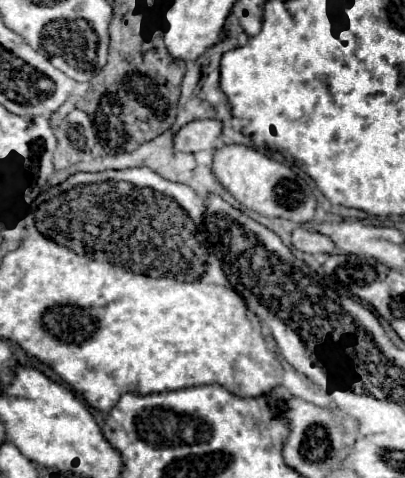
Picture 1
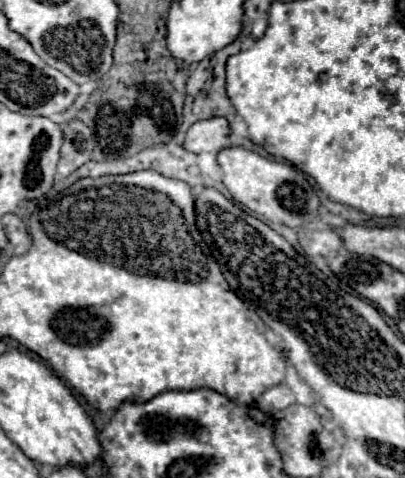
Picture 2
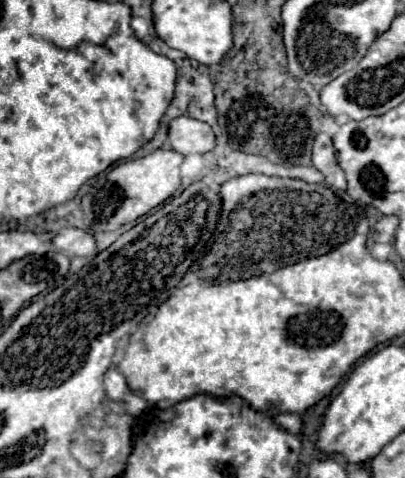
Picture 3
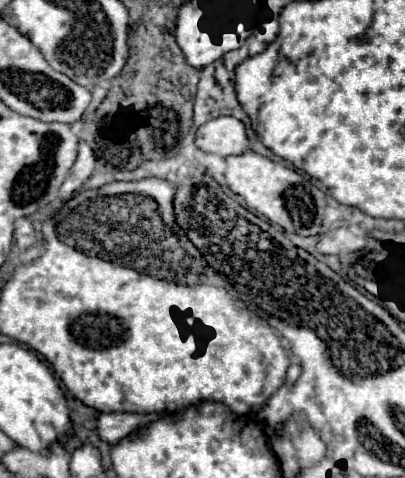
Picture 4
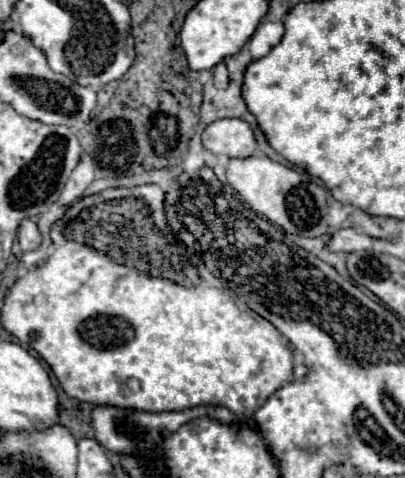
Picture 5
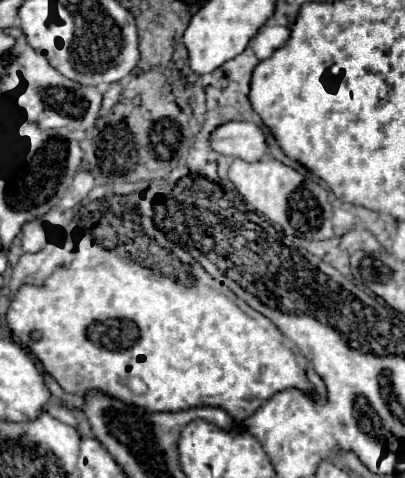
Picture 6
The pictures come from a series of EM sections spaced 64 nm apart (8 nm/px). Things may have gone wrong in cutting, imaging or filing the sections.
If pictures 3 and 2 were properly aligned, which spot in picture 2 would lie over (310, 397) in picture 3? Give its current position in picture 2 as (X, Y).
(94, 397)

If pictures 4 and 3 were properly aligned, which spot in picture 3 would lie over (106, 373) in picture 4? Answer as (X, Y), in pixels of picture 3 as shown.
(298, 373)

